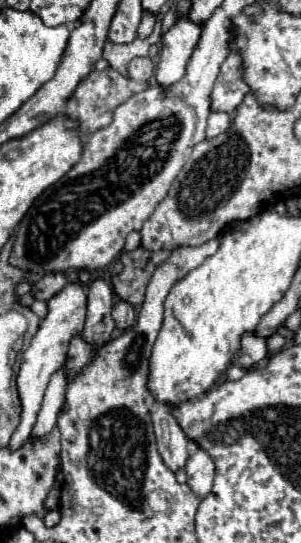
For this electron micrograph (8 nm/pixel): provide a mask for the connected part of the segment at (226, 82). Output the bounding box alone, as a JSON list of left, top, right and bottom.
[210,54,248,114]

